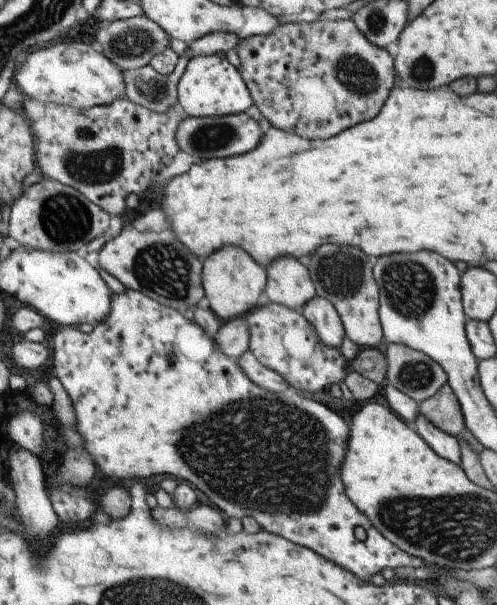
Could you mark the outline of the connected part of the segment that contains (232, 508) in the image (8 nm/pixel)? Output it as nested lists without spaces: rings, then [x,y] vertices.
[[[127,287],[121,293],[113,293],[113,295],[113,311],[106,320],[100,321],[89,333],[84,333],[78,327],[61,327],[53,337],[52,353],[52,373],[62,381],[69,392],[77,410],[80,432],[87,441],[87,449],[94,455],[97,466],[106,477],[133,479],[134,477],[153,477],[153,475],[175,475],[179,479],[185,479],[195,487],[199,487],[203,493],[207,493],[211,502],[224,511],[229,518],[253,517],[263,531],[286,537],[295,544],[311,548],[365,582],[369,581],[373,573],[381,569],[394,570],[403,566],[428,565],[425,560],[410,556],[383,537],[383,534],[371,525],[370,518],[347,497],[340,477],[340,467],[346,456],[350,427],[345,425],[345,421],[335,411],[305,395],[301,396],[297,388],[291,385],[281,393],[263,389],[247,377],[238,360],[222,352],[217,339],[212,338],[195,320],[185,319],[179,310],[164,306],[147,294]]]

